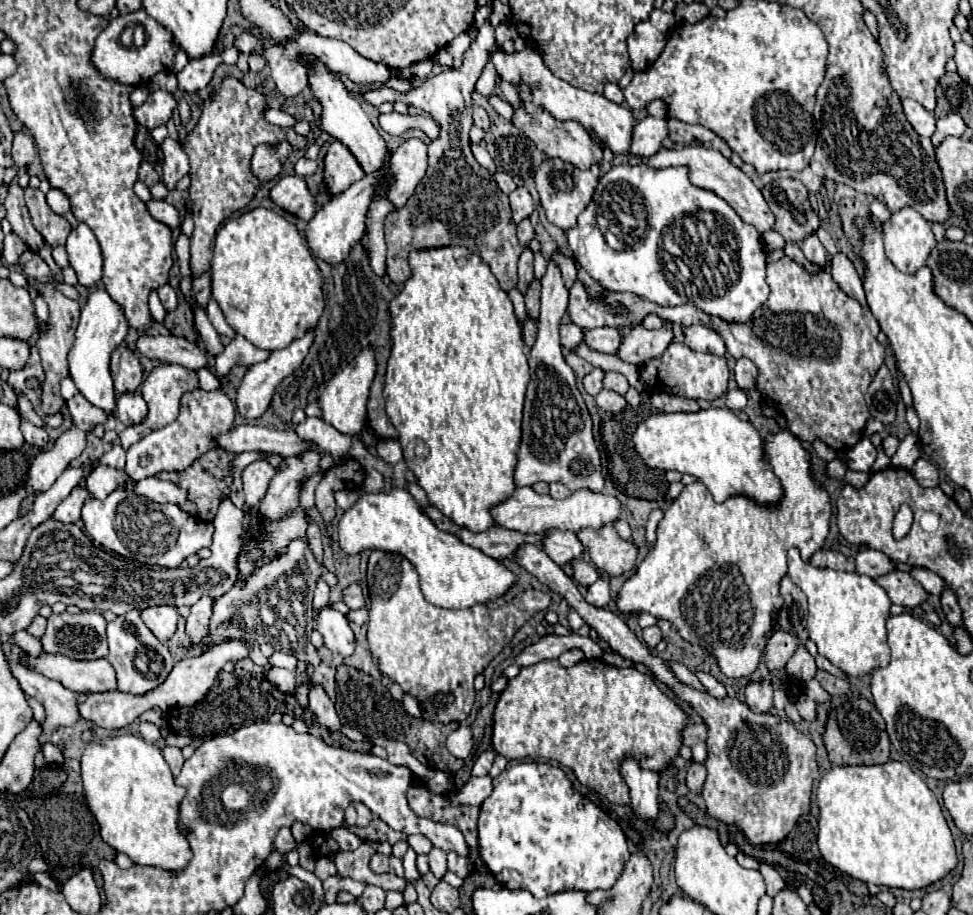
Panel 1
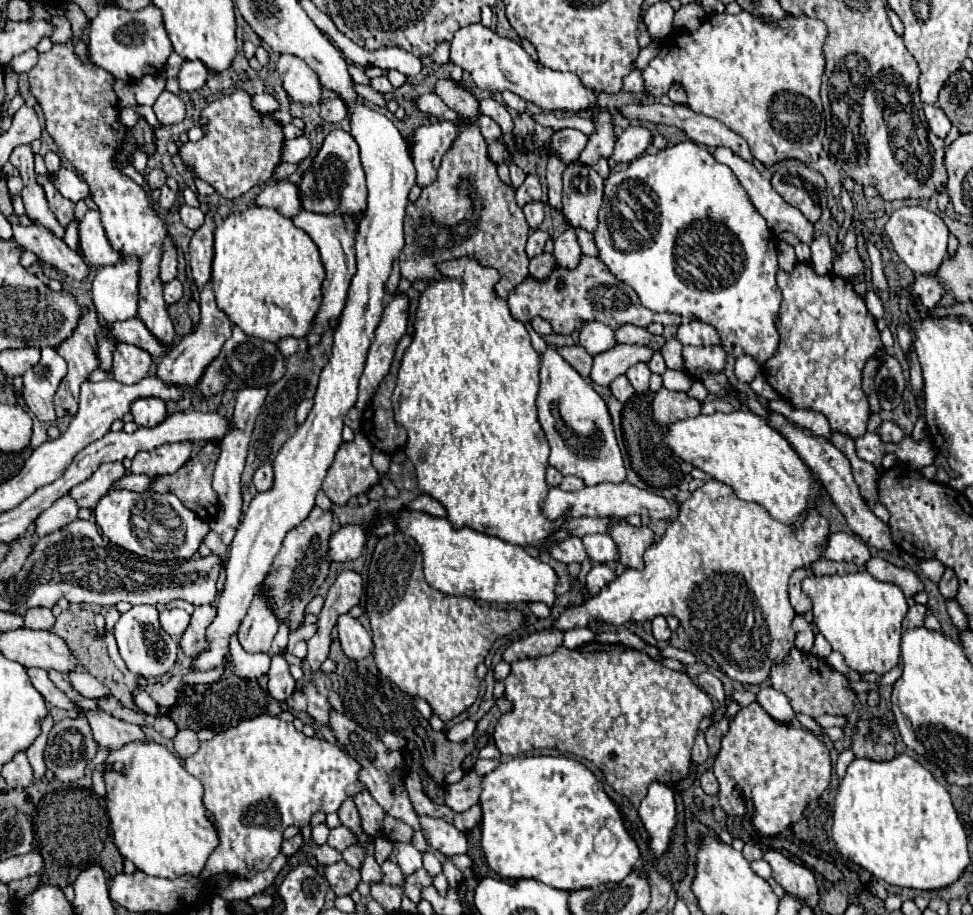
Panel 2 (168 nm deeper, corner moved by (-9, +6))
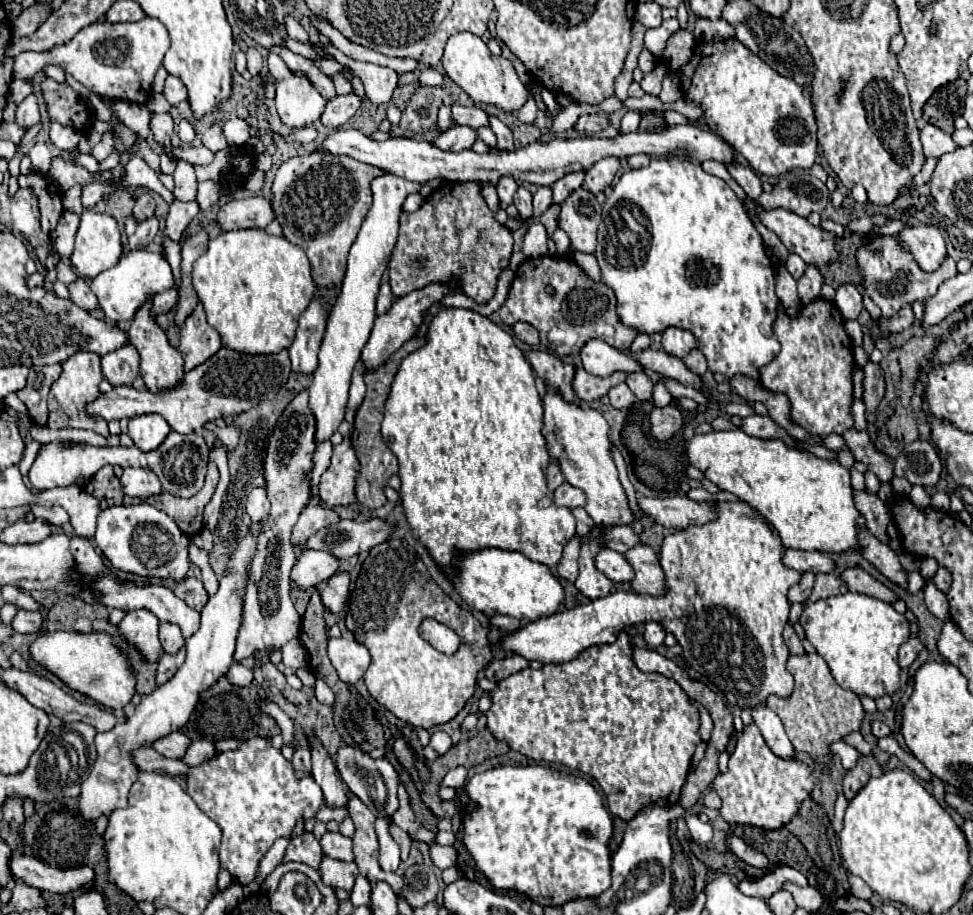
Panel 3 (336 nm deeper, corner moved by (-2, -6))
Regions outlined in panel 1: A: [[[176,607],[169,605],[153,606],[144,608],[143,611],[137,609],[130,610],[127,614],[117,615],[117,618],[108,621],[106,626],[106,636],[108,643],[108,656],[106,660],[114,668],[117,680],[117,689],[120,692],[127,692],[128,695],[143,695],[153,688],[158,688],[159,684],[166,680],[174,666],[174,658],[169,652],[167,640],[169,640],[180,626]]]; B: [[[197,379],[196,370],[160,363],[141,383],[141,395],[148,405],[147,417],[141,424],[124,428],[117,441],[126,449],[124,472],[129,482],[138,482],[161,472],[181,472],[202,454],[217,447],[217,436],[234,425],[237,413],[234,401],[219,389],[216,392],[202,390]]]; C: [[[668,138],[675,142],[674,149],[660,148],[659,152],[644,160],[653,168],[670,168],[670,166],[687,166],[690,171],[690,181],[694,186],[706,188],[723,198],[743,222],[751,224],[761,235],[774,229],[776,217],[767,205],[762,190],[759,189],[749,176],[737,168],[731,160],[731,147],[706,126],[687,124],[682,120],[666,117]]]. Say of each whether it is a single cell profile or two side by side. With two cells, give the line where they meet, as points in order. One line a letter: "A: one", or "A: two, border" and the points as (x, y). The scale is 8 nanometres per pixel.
A: two, border (140, 611), (139, 615), (145, 625), (162, 642), (166, 643)
B: two, border (199, 388), (188, 391), (181, 398), (178, 415), (173, 421), (150, 431), (126, 449)
C: two, border (676, 147), (687, 144), (700, 144), (704, 147), (718, 149), (728, 159)

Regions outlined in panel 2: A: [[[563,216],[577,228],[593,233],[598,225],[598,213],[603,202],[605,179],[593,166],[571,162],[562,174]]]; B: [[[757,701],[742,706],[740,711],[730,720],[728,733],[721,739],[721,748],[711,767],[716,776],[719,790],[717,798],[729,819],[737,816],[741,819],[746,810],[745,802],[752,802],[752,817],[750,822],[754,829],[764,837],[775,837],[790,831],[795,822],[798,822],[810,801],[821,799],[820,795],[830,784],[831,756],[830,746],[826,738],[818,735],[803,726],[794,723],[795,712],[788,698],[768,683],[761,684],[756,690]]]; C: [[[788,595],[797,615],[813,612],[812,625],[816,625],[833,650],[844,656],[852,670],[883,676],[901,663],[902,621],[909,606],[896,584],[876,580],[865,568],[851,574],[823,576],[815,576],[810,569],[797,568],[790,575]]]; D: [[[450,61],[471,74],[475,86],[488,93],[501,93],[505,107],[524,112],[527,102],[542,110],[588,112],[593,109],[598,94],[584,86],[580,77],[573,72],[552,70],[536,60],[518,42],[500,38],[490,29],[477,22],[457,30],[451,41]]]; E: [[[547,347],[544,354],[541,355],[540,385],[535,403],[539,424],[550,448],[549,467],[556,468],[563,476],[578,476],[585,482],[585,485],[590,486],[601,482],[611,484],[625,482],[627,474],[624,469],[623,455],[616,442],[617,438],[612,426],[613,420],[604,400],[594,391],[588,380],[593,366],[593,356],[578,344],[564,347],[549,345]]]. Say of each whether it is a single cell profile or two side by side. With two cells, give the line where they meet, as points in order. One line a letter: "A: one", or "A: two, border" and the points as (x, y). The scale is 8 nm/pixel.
A: one
B: two, border (757, 701), (775, 719), (786, 723), (793, 722)
C: two, border (810, 573), (800, 582), (800, 587), (811, 600), (811, 610)
D: two, border (500, 92), (503, 89), (508, 89), (517, 93), (526, 102)
E: two, border (557, 347), (557, 351), (587, 380)

